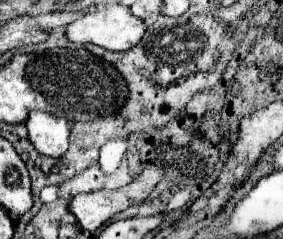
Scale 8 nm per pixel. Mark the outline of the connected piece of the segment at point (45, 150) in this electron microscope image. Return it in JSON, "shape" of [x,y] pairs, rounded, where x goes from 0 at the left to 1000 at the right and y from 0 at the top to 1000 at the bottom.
{"shape":[[[120,460],[92,502],[106,594],[141,644],[212,661],[240,619],[247,527],[233,494]]]}

